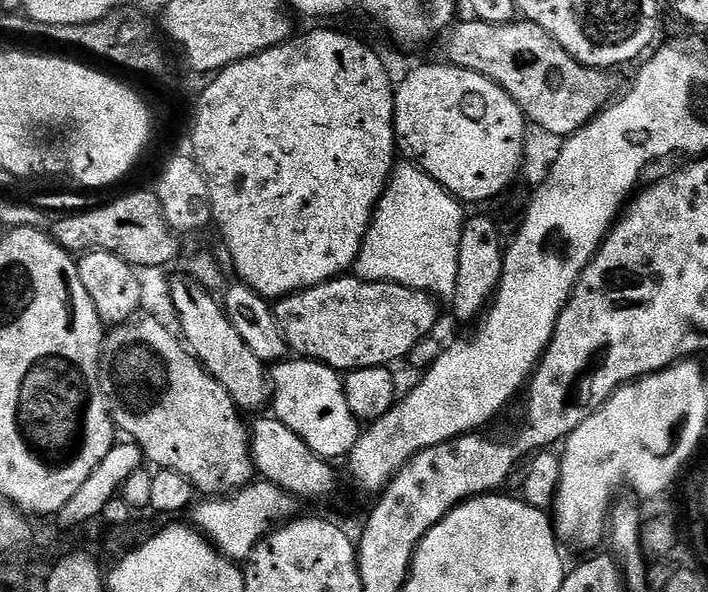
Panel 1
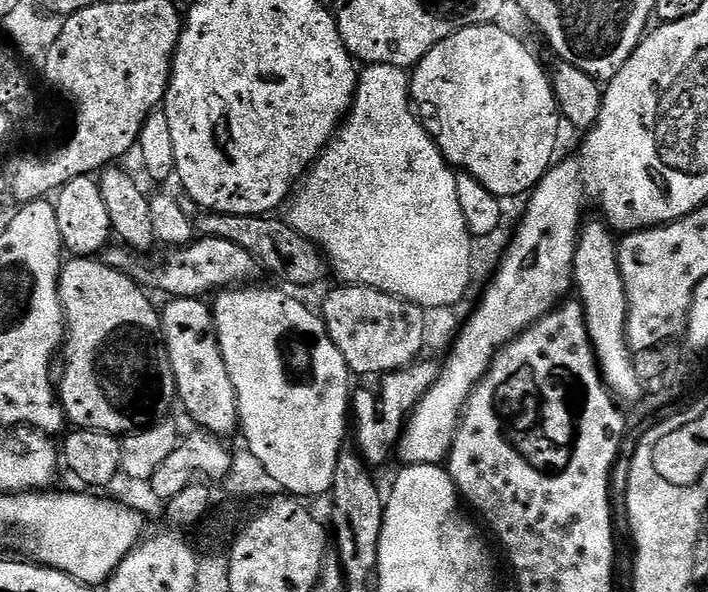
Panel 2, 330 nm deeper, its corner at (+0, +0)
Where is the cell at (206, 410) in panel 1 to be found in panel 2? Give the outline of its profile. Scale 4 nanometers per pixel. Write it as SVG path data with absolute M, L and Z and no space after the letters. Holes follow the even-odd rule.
M72 258L69 261L60 270L66 343L62 349L64 373L58 376L58 395L67 423L123 438L167 421L172 407L178 404L176 379L170 366L168 345L164 343L161 313L148 301L149 293L129 273L114 270L103 259Z

